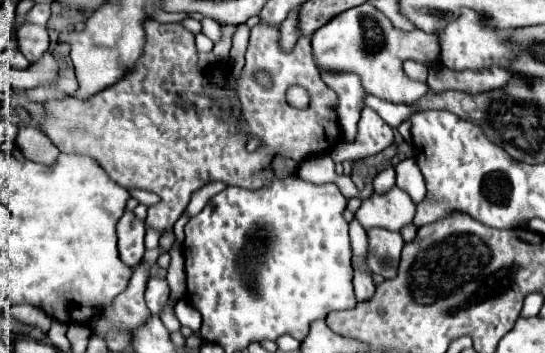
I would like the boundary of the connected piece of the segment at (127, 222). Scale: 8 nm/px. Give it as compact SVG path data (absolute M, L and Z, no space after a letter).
M125 211L125 215L117 223L117 247L119 247L119 257L127 267L137 267L143 259L145 245L145 225L139 221L133 211Z

